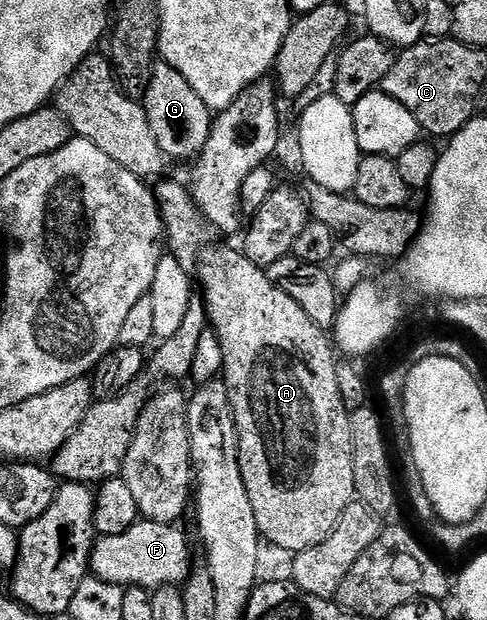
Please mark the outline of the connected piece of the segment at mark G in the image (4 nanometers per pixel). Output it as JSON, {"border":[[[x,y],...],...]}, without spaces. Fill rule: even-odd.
{"border":[[[156,63],[151,70],[149,86],[142,94],[141,103],[147,109],[153,138],[157,138],[157,146],[161,146],[168,161],[194,161],[202,155],[211,134],[213,109],[205,106],[201,98],[197,98],[197,90],[193,90],[193,86],[189,86],[189,82],[185,82],[185,78],[181,78],[181,74],[173,70],[173,66]]]}

